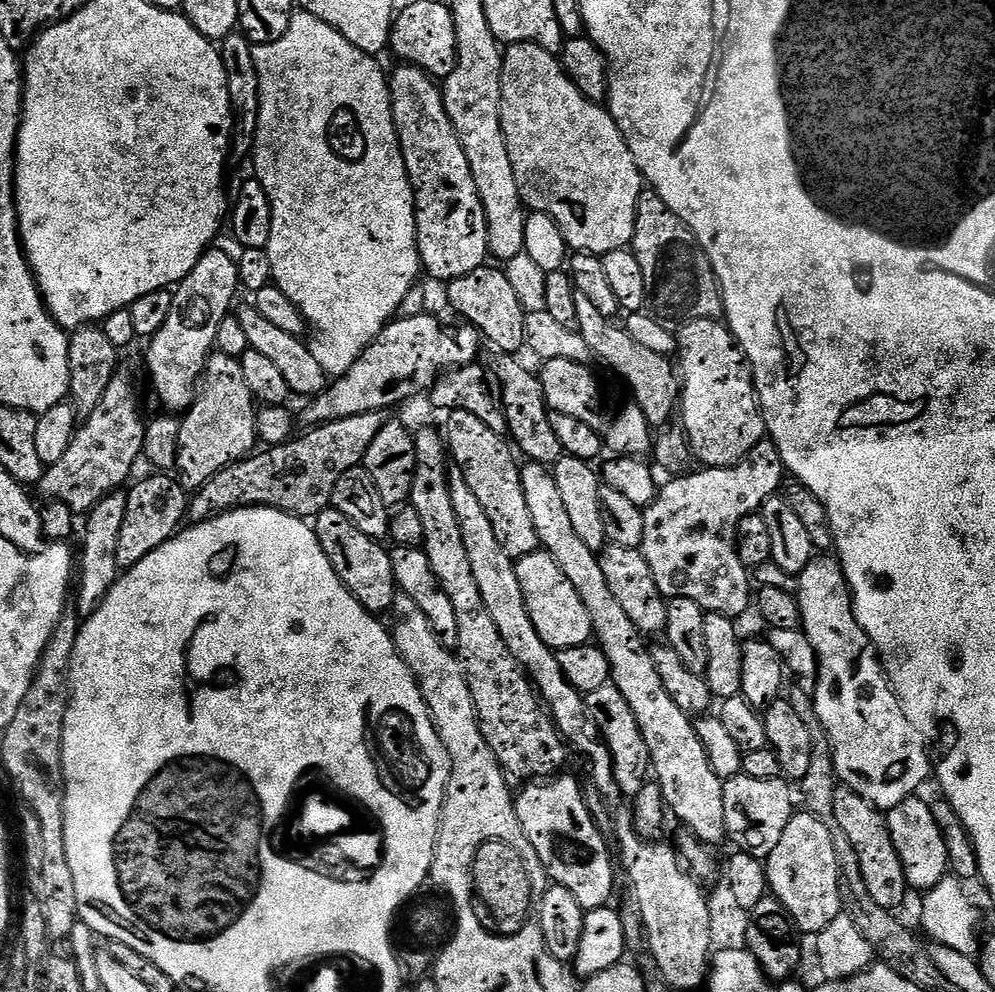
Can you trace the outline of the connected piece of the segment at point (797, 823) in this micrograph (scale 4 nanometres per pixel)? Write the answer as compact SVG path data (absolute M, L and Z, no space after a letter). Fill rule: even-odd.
M797 811L790 818L778 846L766 857L766 867L771 895L784 903L797 929L801 933L819 934L842 912L846 892L842 887L841 853L836 850L833 829L828 829L815 811L807 811Z

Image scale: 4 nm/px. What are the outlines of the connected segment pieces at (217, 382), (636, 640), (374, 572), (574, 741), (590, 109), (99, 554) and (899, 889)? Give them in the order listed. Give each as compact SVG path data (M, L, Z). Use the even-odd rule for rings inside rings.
M219 350L213 351L204 368L202 387L180 421L175 471L185 490L202 487L206 481L214 478L214 474L218 474L218 470L253 455L257 447L255 444L258 444L257 411L257 401L250 386L246 386L246 377L242 374L239 359L230 354L222 354Z
M528 462L521 467L520 477L522 478L522 494L526 494L526 506L530 509L530 518L534 518L534 526L538 530L538 538L540 539L540 548L543 551L550 553L554 558L554 562L558 562L558 566L562 566L562 570L566 574L566 578L570 578L571 584L574 586L574 590L578 590L578 598L582 598L582 602L586 602L586 610L590 610L590 622L592 623L592 635L595 643L600 647L606 654L606 658L610 662L612 667L612 679L611 683L616 684L620 690L622 690L623 697L626 698L626 702L630 702L630 708L634 710L634 716L638 718L638 724L644 735L644 741L648 746L649 755L652 757L652 768L660 777L658 782L664 789L665 793L670 800L670 812L673 817L676 816L682 820L689 828L687 828L696 838L709 846L717 846L724 840L724 835L729 835L730 829L728 826L728 814L724 807L724 780L714 770L714 766L710 758L708 757L708 751L704 749L702 742L698 734L696 733L696 725L693 717L680 709L678 702L670 695L666 690L666 686L662 682L662 678L658 674L658 666L654 666L654 658L652 657L652 648L649 645L644 645L645 637L637 630L634 626L634 622L630 622L630 617L627 616L626 610L622 610L622 606L618 603L618 598L614 598L613 591L610 590L609 584L606 582L606 574L602 574L602 566L600 565L600 557L597 553L590 550L590 546L586 546L586 542L582 542L582 538L578 538L578 533L574 531L574 526L570 522L570 517L566 514L566 506L562 503L562 494L558 491L558 482L552 477L552 468L547 464L537 464L535 462Z
M326 507L314 518L316 537L338 578L354 594L354 598L364 609L373 614L391 613L396 603L398 585L389 549L381 541L370 538L334 507Z
M449 467L448 485L450 498L454 501L454 514L458 514L458 524L462 530L463 541L466 542L470 566L474 569L474 579L478 581L478 591L482 594L482 602L486 602L486 610L490 610L490 618L494 618L494 626L498 626L498 634L502 634L502 642L506 642L510 654L514 654L520 667L527 672L541 701L555 720L556 729L561 736L575 751L577 748L592 762L592 776L596 779L597 786L608 796L617 795L611 750L602 742L600 725L589 713L585 697L573 684L569 684L556 652L548 648L546 642L542 642L542 638L538 636L538 630L534 630L530 610L526 610L526 598L522 598L522 586L518 586L513 557L508 556L506 550L502 550L502 542L498 542L498 534L494 534L494 525L490 522L486 509L482 502L478 502L474 490L470 490L460 468Z
M509 44L504 53L504 85L502 86L502 130L506 138L506 146L510 154L510 162L514 166L514 178L520 187L521 196L526 198L526 204L533 212L546 212L556 219L562 234L565 236L565 242L569 249L576 252L592 252L598 257L604 257L610 250L627 248L631 245L636 229L636 211L640 201L641 192L645 191L646 181L644 173L640 171L636 155L630 150L628 141L624 139L624 133L612 119L611 111L607 107L601 106L597 101L587 97L581 92L571 76L564 70L563 63L556 60L549 49L540 44Z
M117 490L111 496L102 498L102 502L95 504L91 512L87 513L88 525L84 528L84 549L78 552L80 594L77 598L75 595L74 598L75 611L81 617L94 615L121 575L122 569L118 562L118 534L122 534L122 521L126 519L127 501L127 491Z
M847 786L837 787L830 812L832 816L836 815L835 827L837 829L840 827L844 831L845 838L852 843L849 844L851 851L857 854L869 899L880 907L899 909L899 904L903 902L904 895L909 895L910 889L896 843L892 841L892 835L888 829L885 813L865 796L860 795L859 792L853 792Z

